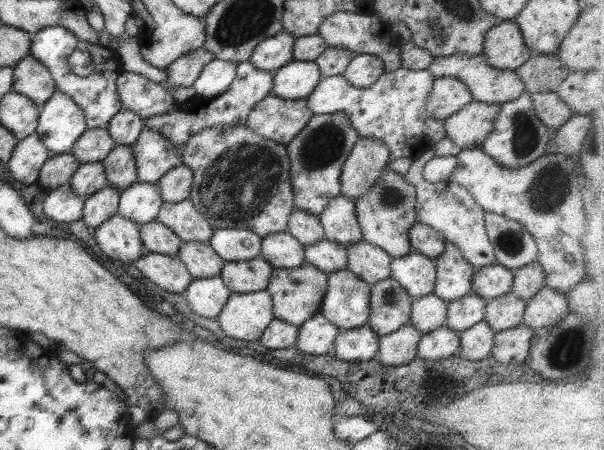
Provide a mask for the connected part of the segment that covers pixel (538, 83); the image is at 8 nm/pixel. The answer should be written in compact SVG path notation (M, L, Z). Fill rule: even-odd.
M532 54L514 72L522 81L524 91L531 93L555 92L559 84L571 72L555 57L545 54Z

